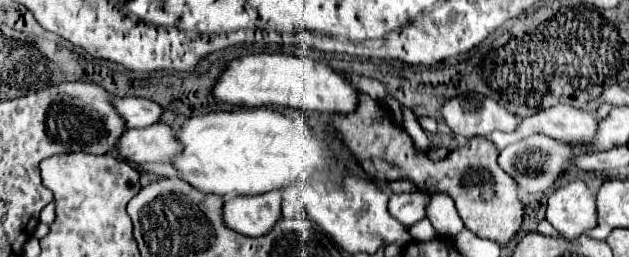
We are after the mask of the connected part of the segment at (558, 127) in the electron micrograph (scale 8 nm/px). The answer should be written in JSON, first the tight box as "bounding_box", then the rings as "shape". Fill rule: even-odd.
{"bounding_box":[490,105,596,149],"shape":[[[554,105],[550,109],[526,117],[510,133],[494,131],[490,139],[498,149],[522,137],[528,137],[530,133],[544,133],[568,143],[584,143],[594,137],[594,129],[596,129],[596,119],[586,109],[578,109],[572,105]]]}

